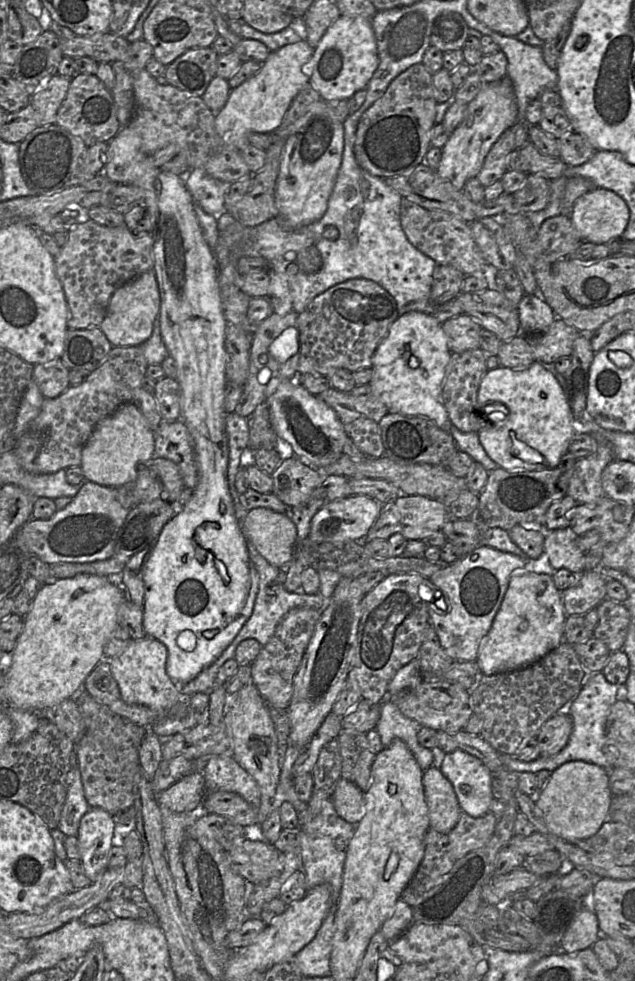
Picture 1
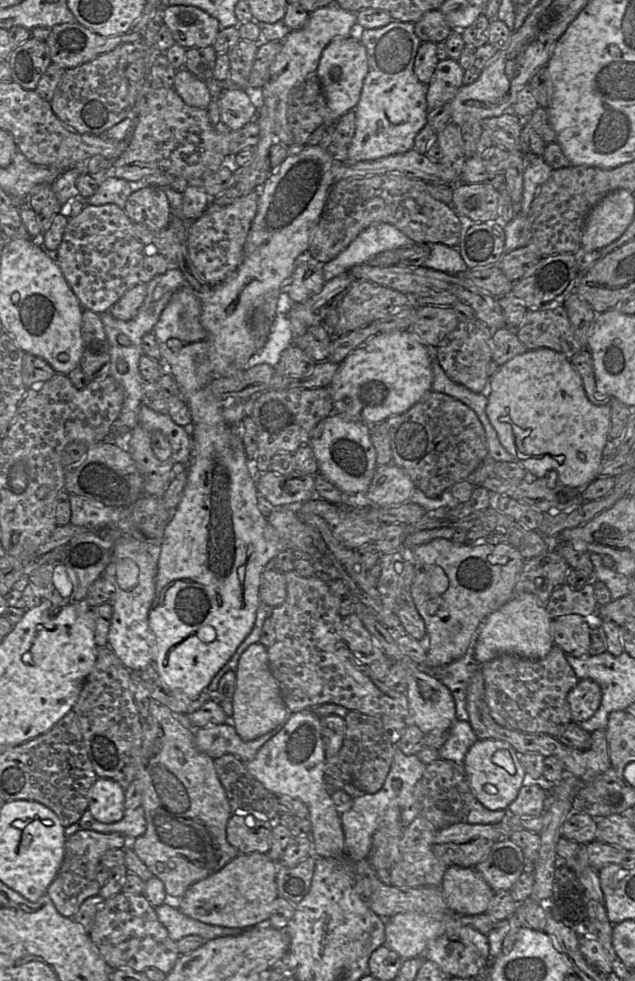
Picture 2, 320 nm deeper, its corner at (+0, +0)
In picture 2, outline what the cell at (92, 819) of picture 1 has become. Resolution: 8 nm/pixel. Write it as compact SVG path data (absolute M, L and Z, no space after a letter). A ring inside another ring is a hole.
M97 778L89 789L88 810L101 823L115 823L125 815L125 789L110 778Z

